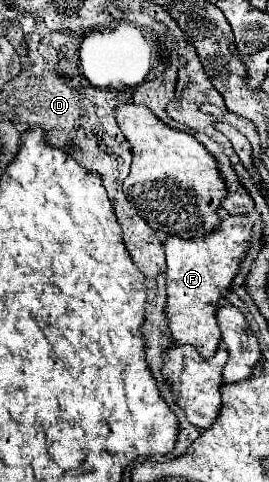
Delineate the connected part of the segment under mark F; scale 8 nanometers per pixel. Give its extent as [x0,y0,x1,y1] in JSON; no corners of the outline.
[162,215,252,359]

